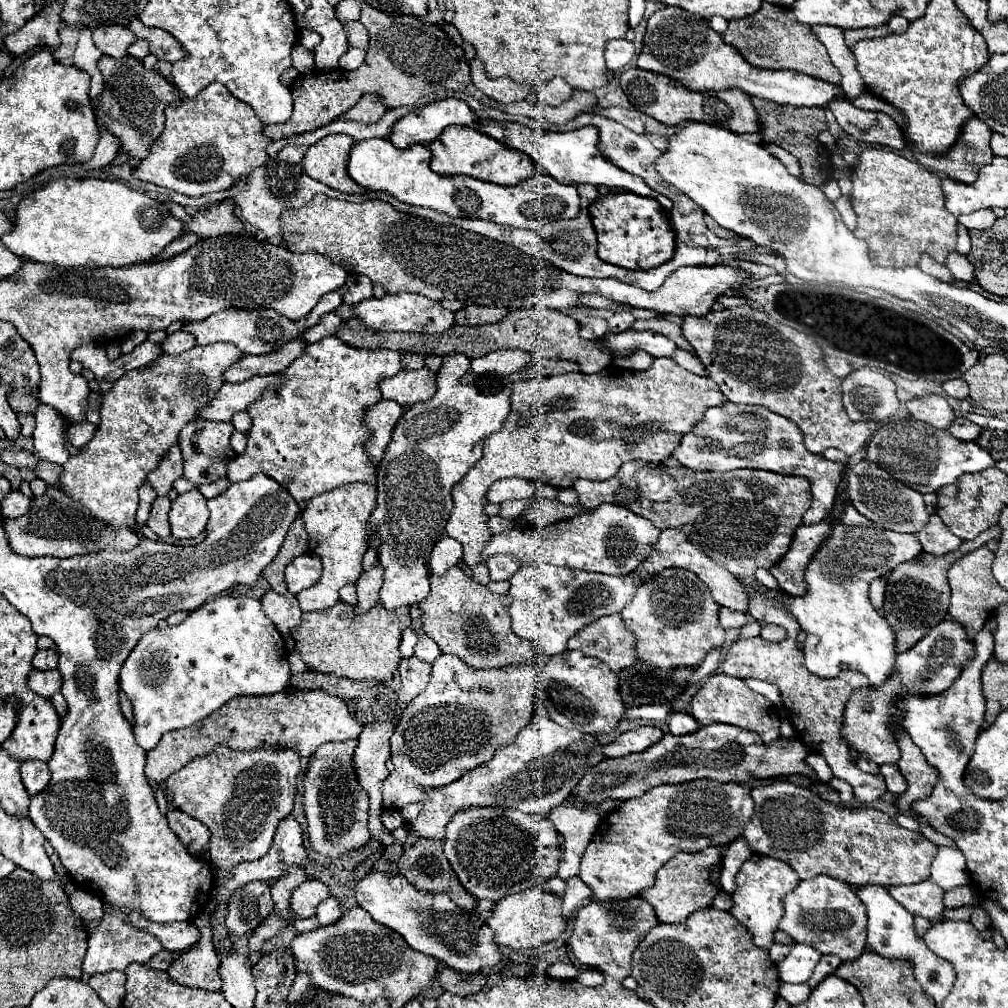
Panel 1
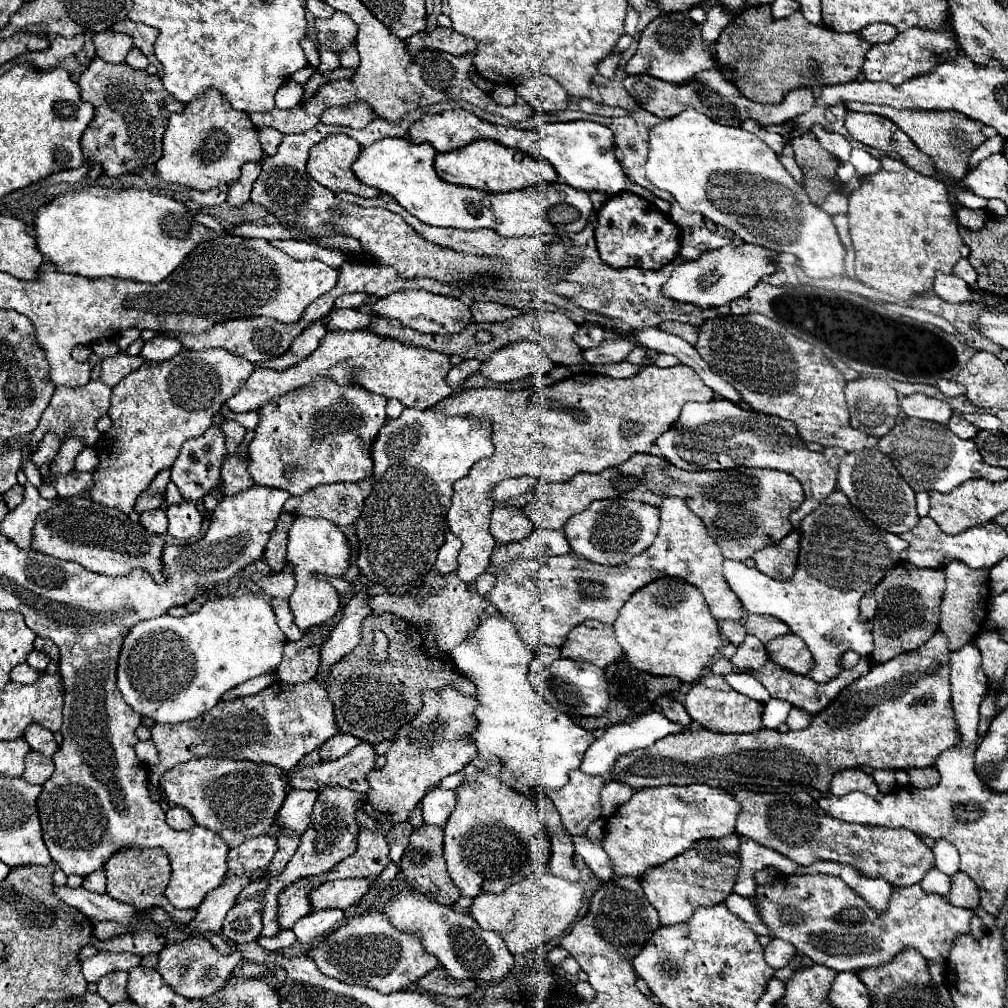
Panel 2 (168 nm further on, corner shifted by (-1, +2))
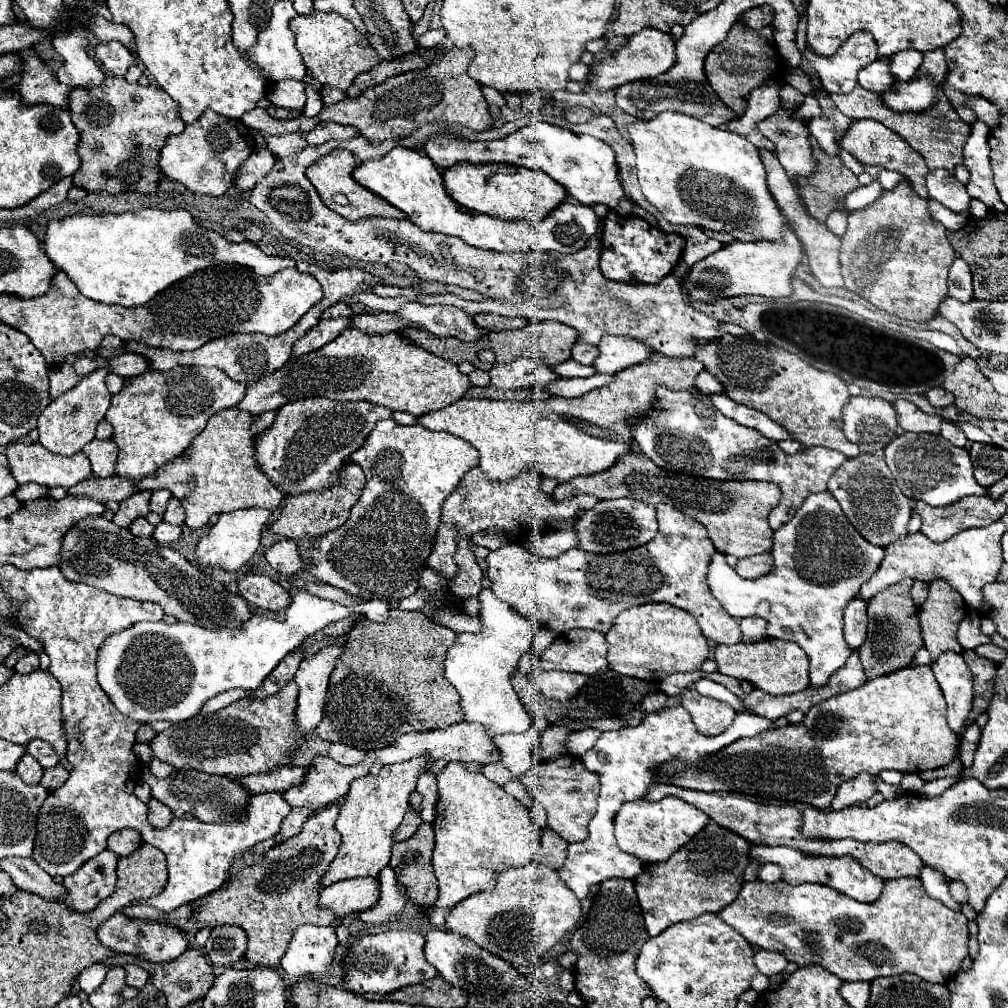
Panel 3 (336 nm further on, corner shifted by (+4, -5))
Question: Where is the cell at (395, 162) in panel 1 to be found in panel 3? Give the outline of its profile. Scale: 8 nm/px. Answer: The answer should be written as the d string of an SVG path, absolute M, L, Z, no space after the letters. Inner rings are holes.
M393 148L389 154L385 154L381 160L375 162L363 162L355 172L353 178L371 190L373 194L381 196L395 208L403 210L407 218L417 224L421 230L427 232L441 232L449 236L457 236L469 246L481 248L481 250L493 250L493 252L559 252L559 254L575 254L587 246L589 238L597 232L599 220L591 206L575 204L575 202L563 202L551 216L547 216L543 222L527 222L527 220L499 220L487 214L475 212L469 214L467 210L461 210L459 204L445 192L441 170L431 162L431 158L421 150L411 148Z

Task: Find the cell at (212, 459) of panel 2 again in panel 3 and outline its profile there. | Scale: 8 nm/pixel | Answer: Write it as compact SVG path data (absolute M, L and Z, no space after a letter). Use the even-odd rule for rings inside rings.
M171 498L167 502L167 510L163 514L163 520L167 524L173 524L173 526L183 526L183 522L185 522L185 510L183 510L183 506L181 506L181 502L177 498Z

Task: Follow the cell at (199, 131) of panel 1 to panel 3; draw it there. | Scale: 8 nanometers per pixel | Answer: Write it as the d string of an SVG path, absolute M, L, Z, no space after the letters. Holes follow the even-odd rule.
M205 110L205 114L197 122L187 124L181 134L167 138L161 150L159 166L171 180L181 182L195 194L221 196L229 190L237 168L253 150L255 140L251 140L251 130L247 130L241 120L223 118L213 110Z

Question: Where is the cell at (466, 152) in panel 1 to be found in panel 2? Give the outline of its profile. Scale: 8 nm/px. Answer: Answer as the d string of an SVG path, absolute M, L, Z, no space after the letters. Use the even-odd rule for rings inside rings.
M478 139L476 143L468 143L468 147L460 147L460 151L448 151L448 155L436 153L436 173L448 183L468 185L494 193L524 189L538 183L552 183L558 179L554 177L554 167L548 161L532 159L532 155L524 155L522 151L492 143L490 139Z

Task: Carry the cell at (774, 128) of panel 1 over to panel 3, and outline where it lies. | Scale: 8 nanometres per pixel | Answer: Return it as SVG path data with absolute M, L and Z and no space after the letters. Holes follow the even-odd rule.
M813 138L811 144L813 154L819 160L819 168L817 174L799 182L799 194L807 212L819 222L825 222L833 210L841 210L845 214L849 212L845 208L845 196L851 190L859 188L859 180L849 168L843 166L841 158L829 158L827 154L823 154Z

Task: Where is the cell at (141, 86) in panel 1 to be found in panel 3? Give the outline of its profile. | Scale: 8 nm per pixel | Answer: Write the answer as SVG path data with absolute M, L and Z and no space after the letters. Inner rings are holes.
M107 72L101 86L73 88L69 94L69 112L79 130L77 154L81 158L81 166L73 176L73 186L107 194L129 192L135 184L157 188L161 178L159 152L171 134L181 134L185 128L177 108L177 102L161 88L129 84L125 78L111 72ZM131 138L137 138L139 144Z

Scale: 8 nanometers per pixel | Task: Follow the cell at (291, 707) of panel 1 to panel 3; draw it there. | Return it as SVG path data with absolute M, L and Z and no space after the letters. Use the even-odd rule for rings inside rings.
M287 682L287 686L283 686L279 692L275 692L269 698L263 698L263 700L243 698L213 714L195 716L195 718L189 718L187 722L173 724L171 728L159 732L149 746L155 758L171 764L175 770L201 770L207 774L219 774L219 776L231 776L231 778L269 772L279 766L285 766L287 752L291 744L295 742L295 736L297 736L295 734L295 702L297 702L297 686L295 682Z

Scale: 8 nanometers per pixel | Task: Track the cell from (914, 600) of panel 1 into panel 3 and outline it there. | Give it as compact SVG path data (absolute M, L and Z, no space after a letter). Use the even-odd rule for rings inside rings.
M911 578L897 582L895 586L889 586L887 590L873 596L871 602L867 604L867 616L869 616L867 640L857 652L867 678L877 678L877 676L885 676L895 670L907 668L915 652L923 648L923 638L919 632L919 616L917 616L919 608L915 608L909 596L911 586L913 586Z

